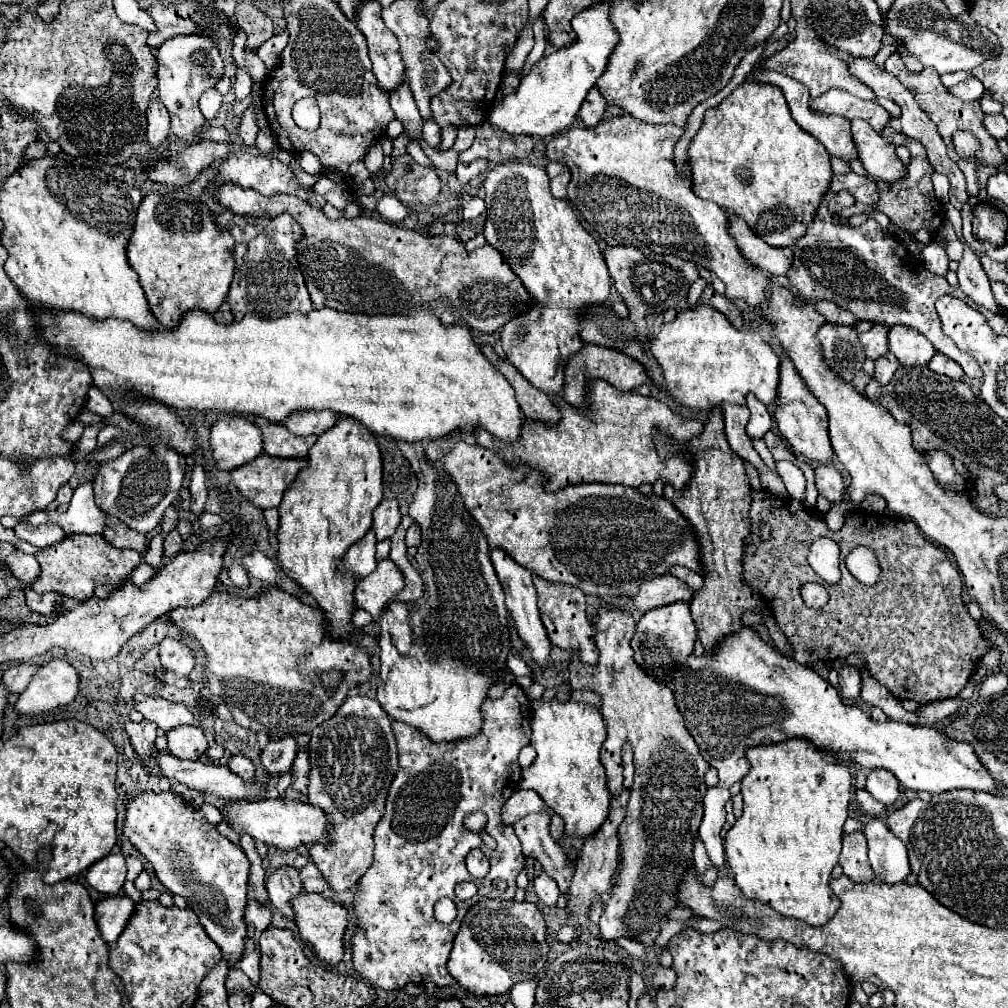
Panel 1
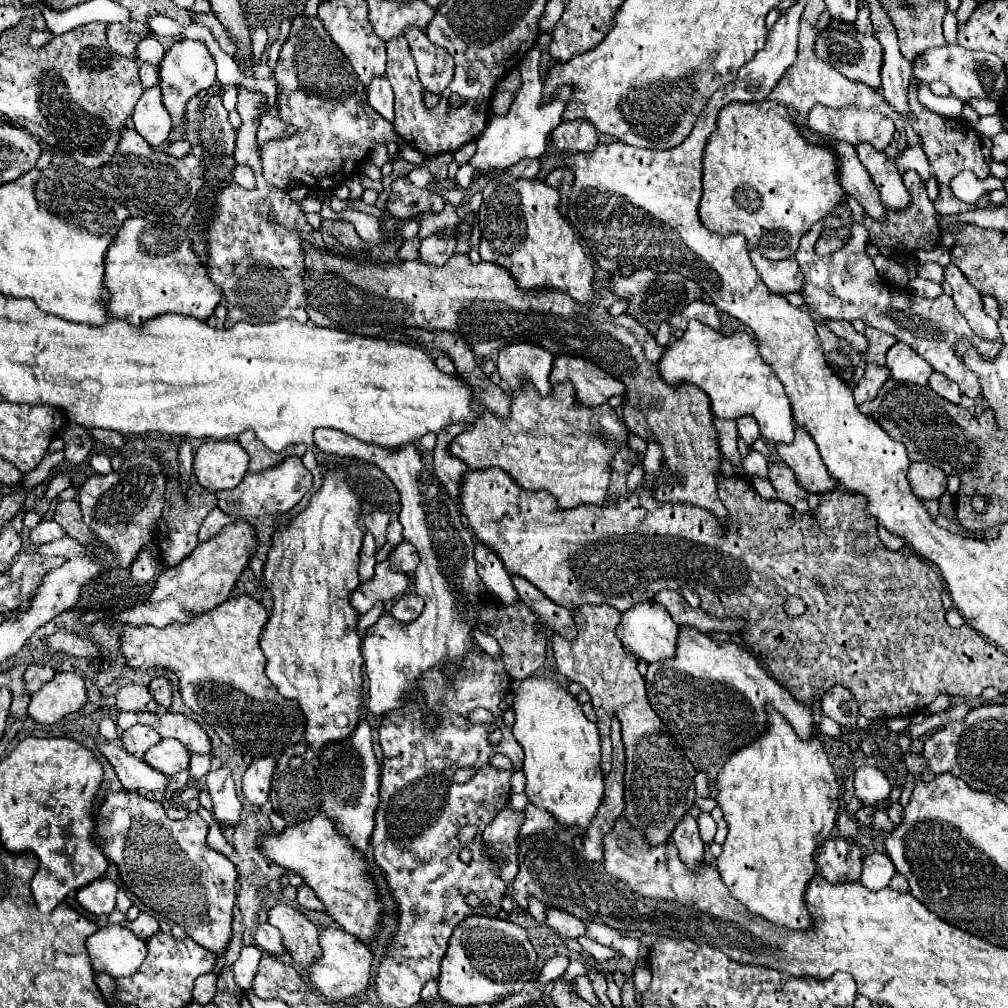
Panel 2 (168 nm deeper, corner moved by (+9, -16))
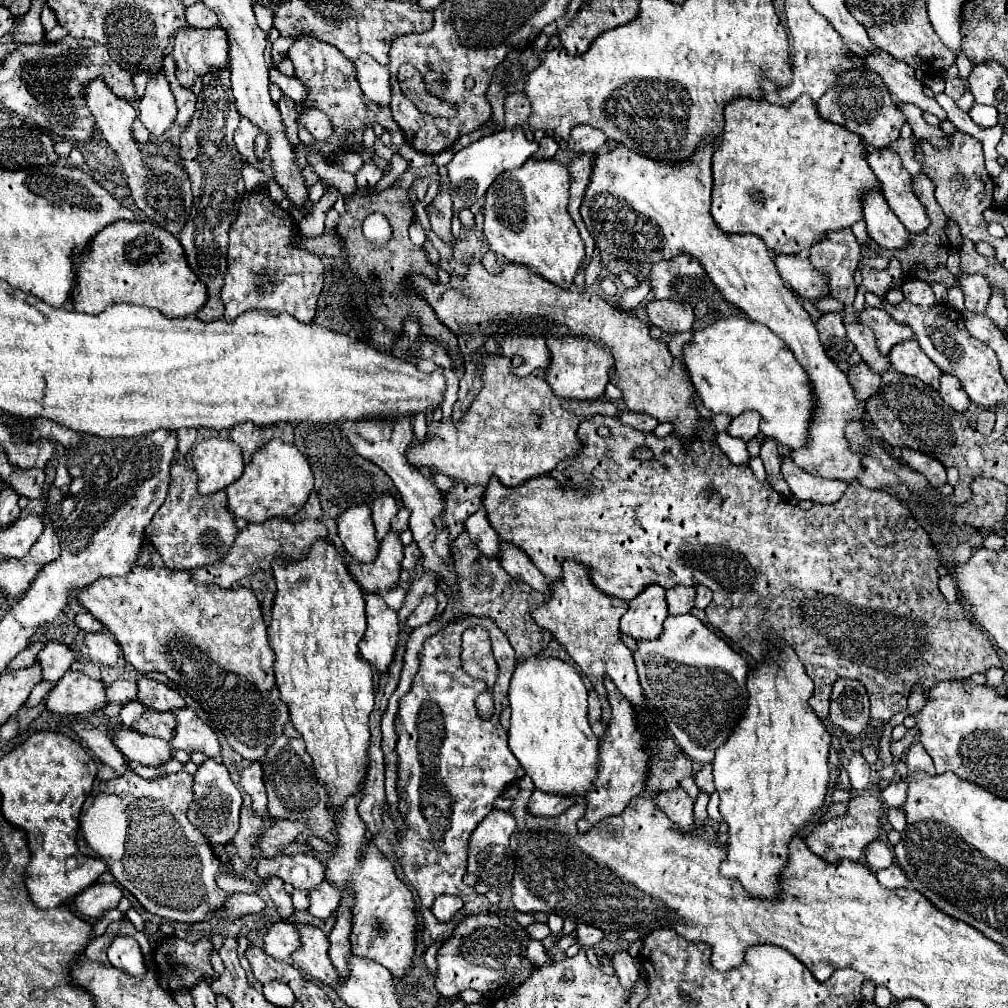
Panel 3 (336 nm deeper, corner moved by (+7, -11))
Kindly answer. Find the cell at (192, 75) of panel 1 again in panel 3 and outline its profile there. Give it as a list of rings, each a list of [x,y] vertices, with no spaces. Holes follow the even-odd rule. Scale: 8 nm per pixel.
[[[180,29],[174,37],[172,57],[176,61],[176,79],[190,89],[198,77],[228,65],[224,29]]]

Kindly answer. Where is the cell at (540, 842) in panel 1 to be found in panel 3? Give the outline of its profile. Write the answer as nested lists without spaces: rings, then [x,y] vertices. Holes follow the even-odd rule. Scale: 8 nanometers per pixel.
[[[534,791],[530,797],[530,803],[528,803],[528,813],[534,817],[556,817],[562,811],[566,811],[572,803],[574,803],[574,799],[570,799],[570,797]]]

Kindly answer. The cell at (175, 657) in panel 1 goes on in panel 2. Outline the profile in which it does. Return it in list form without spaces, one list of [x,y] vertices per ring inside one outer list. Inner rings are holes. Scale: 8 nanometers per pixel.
[[[158,676],[150,682],[150,694],[152,698],[158,702],[158,706],[162,708],[170,708],[170,702],[172,702],[172,690],[170,690],[170,682],[164,678],[164,676]]]

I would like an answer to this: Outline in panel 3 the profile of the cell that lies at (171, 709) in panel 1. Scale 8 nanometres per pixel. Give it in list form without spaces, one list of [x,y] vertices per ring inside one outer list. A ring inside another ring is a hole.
[[[182,707],[172,713],[176,715],[176,735],[172,737],[174,749],[184,749],[188,753],[200,751],[208,757],[220,755],[216,733],[190,707]]]

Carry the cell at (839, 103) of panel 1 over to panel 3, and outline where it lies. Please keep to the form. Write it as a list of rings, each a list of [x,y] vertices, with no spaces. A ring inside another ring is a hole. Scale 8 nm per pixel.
[[[870,69],[848,71],[836,87],[832,87],[828,93],[822,95],[822,99],[818,101],[818,113],[822,119],[842,125],[848,131],[860,135],[866,145],[872,145],[876,149],[892,145],[898,139],[900,127],[906,121],[904,115],[892,103],[890,93],[884,87],[882,79]]]

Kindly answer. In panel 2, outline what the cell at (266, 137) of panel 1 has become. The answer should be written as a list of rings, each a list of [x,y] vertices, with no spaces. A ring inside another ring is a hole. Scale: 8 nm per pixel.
[[[236,166],[236,170],[234,170],[234,182],[238,186],[250,190],[250,188],[254,188],[254,174],[246,166]]]

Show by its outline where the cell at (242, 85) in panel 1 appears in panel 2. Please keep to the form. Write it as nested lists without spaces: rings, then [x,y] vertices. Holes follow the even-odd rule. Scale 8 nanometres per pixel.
[[[254,28],[252,30],[252,52],[254,52],[254,62],[260,62],[260,54],[266,50],[266,30],[264,28]]]

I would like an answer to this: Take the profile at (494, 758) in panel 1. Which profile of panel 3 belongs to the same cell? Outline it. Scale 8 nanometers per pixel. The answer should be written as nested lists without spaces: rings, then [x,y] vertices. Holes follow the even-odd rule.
[[[468,617],[466,621],[450,623],[436,635],[424,641],[420,651],[420,669],[410,691],[400,699],[396,715],[396,753],[398,753],[398,813],[404,819],[404,829],[396,833],[394,855],[404,867],[404,875],[418,891],[422,913],[422,941],[428,949],[436,941],[452,935],[454,927],[466,915],[485,915],[490,911],[486,895],[462,883],[468,867],[468,839],[478,823],[494,809],[494,801],[506,791],[512,781],[524,775],[518,759],[512,755],[506,729],[500,725],[502,699],[508,695],[508,683],[516,667],[514,649],[498,625],[486,617]],[[474,625],[482,625],[490,633],[494,659],[498,663],[498,681],[494,685],[494,715],[482,719],[476,709],[476,697],[488,691],[482,679],[464,673],[460,665],[460,637]],[[442,893],[459,895],[464,906],[450,921],[438,921],[432,913],[432,903]]]

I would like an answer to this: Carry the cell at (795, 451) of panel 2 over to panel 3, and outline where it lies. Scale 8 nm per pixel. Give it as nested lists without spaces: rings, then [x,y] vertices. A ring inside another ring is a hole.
[[[790,453],[782,455],[782,473],[784,473],[784,479],[790,485],[792,493],[798,499],[810,499],[814,503],[826,505],[826,503],[836,503],[842,497],[848,483],[816,477],[816,475],[804,471],[802,467],[796,467],[796,463],[792,463],[792,459],[788,459],[788,455]]]

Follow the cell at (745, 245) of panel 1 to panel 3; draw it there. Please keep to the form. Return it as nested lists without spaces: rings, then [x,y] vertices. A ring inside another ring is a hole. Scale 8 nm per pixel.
[[[782,253],[774,257],[774,265],[782,281],[800,297],[816,301],[828,293],[824,277],[812,267],[812,263],[806,257]]]

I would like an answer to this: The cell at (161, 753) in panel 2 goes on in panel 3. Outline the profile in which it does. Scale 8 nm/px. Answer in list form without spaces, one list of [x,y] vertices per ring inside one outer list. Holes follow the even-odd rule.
[[[116,727],[112,739],[128,761],[136,761],[146,767],[160,767],[172,759],[172,745],[164,743],[164,739],[138,735],[124,727]]]

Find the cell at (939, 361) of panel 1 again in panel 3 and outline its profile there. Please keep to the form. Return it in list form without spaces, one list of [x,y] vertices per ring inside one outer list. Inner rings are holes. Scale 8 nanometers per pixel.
[[[942,373],[940,377],[940,387],[938,387],[940,397],[954,409],[954,411],[966,411],[970,405],[968,395],[964,393],[964,389],[960,387],[960,381],[954,375],[946,375]]]

